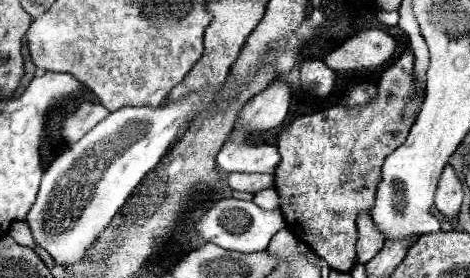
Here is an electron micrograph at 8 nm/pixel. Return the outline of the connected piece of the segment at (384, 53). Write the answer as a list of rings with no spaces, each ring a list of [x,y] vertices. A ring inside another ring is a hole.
[[[369,28],[342,42],[323,61],[337,72],[377,70],[393,58],[395,46],[397,42],[387,32]]]

